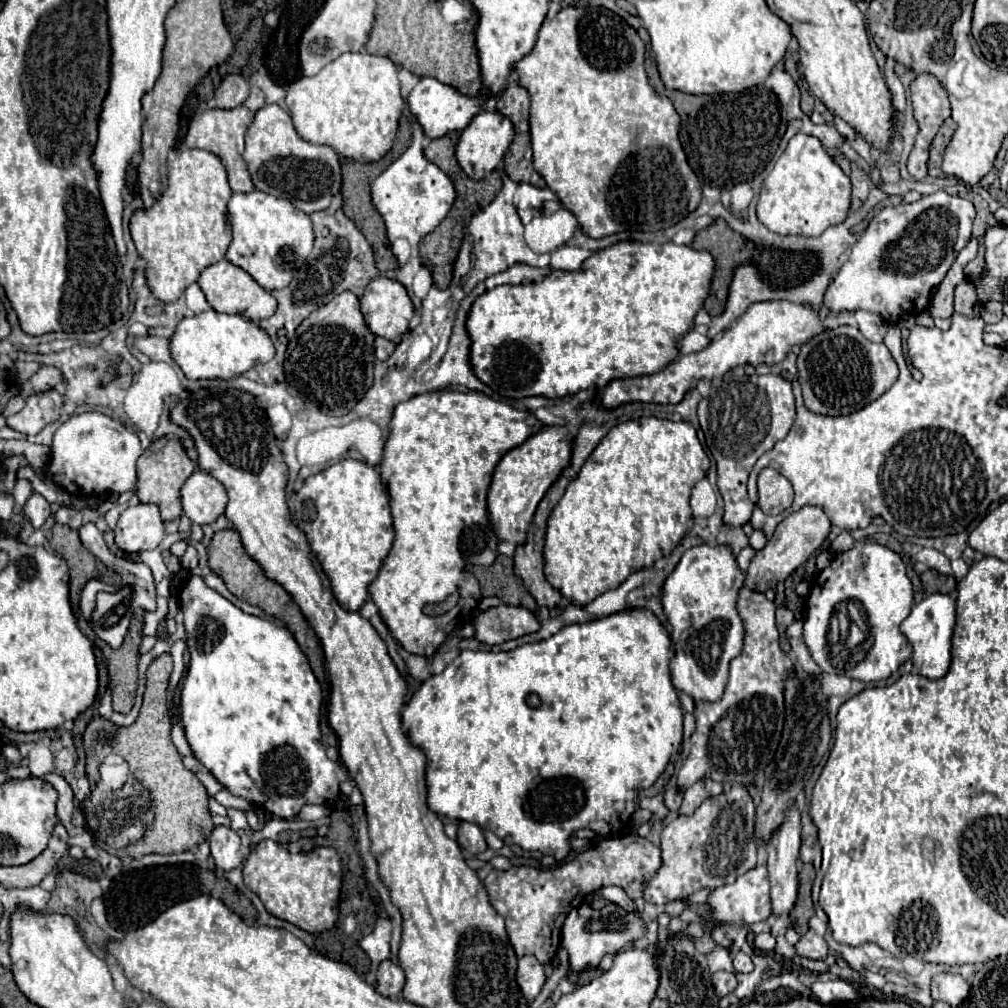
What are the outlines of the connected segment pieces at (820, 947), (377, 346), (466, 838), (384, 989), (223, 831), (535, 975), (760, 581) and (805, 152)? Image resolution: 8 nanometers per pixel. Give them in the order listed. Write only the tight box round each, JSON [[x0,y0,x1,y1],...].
[[796,930,828,960],[374,338,394,360],[458,822,488,854],[376,960,404,998],[208,826,244,872],[516,956,546,1000],[746,506,832,592],[756,134,850,238]]

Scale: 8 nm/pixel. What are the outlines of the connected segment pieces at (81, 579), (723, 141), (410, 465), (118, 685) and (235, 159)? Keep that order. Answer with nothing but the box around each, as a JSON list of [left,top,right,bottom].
[[50,524,96,618],[646,48,786,188],[368,390,542,658],[86,632,138,712],[184,106,254,192]]

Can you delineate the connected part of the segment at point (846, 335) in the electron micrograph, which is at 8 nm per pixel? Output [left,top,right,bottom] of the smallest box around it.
[798,326,898,416]

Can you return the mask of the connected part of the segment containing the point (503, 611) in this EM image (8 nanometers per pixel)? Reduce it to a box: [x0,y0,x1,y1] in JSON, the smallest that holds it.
[474,604,540,644]

